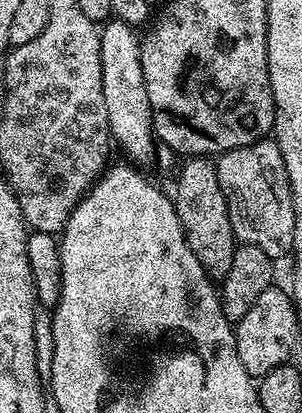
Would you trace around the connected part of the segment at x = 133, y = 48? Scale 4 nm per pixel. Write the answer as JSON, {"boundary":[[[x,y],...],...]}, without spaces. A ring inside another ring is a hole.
{"boundary":[[[110,18],[100,25],[101,41],[99,42],[99,58],[103,66],[103,103],[107,105],[107,122],[112,143],[125,151],[124,159],[134,166],[146,166],[153,160],[159,149],[153,131],[155,115],[151,102],[147,98],[147,82],[143,82],[143,62],[141,61],[141,40],[136,36],[134,25],[125,20]]]}

